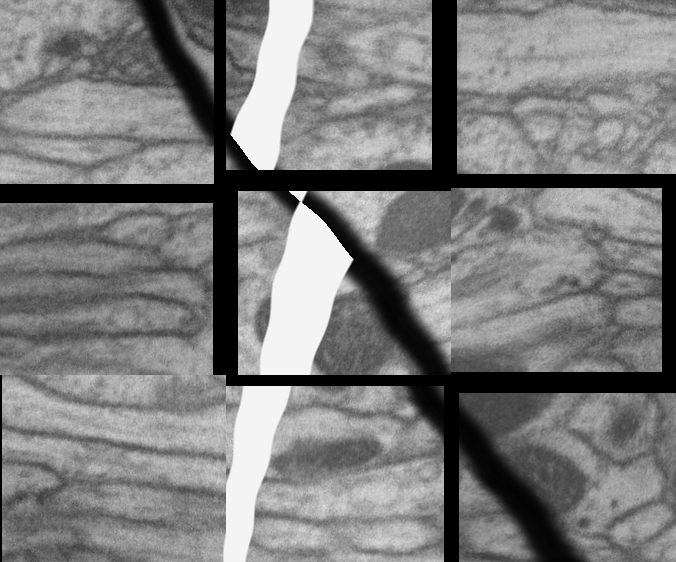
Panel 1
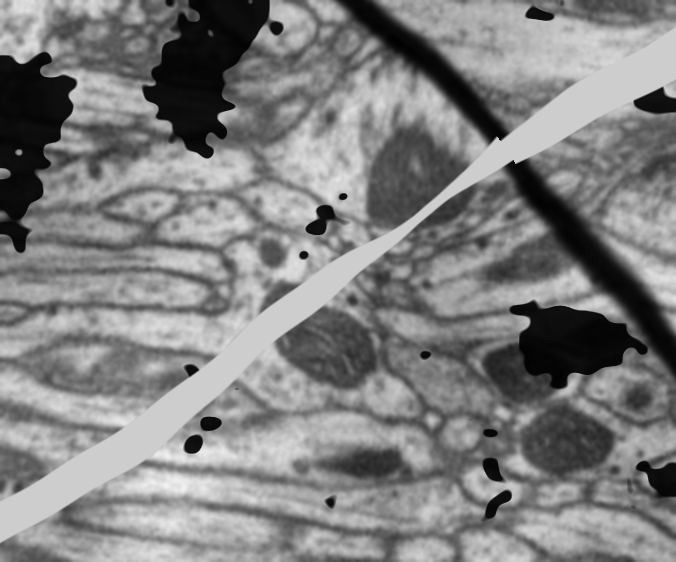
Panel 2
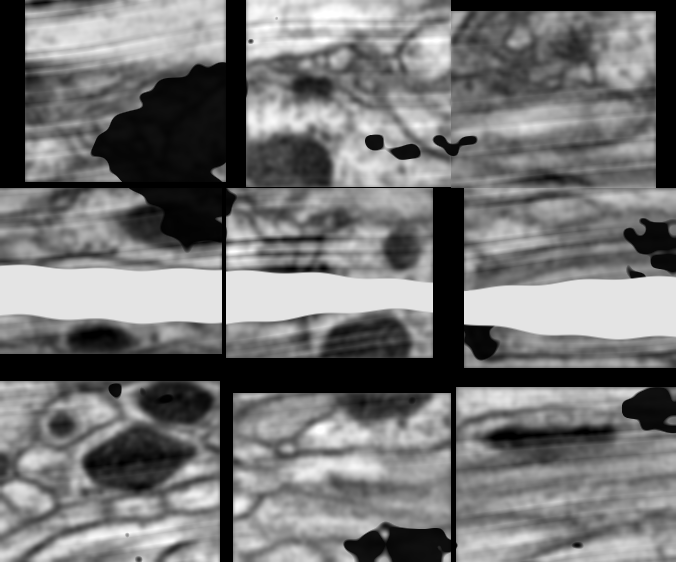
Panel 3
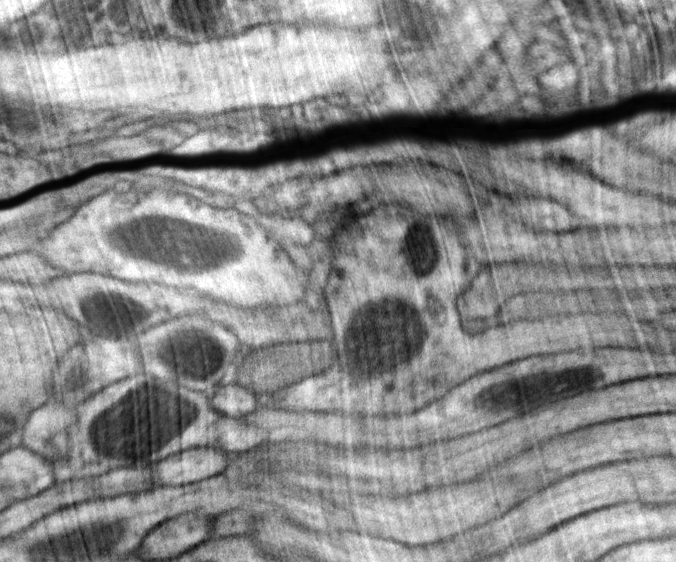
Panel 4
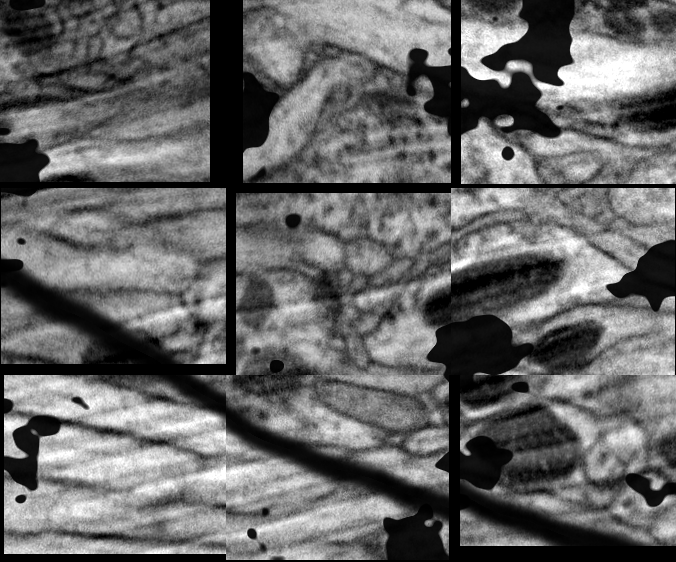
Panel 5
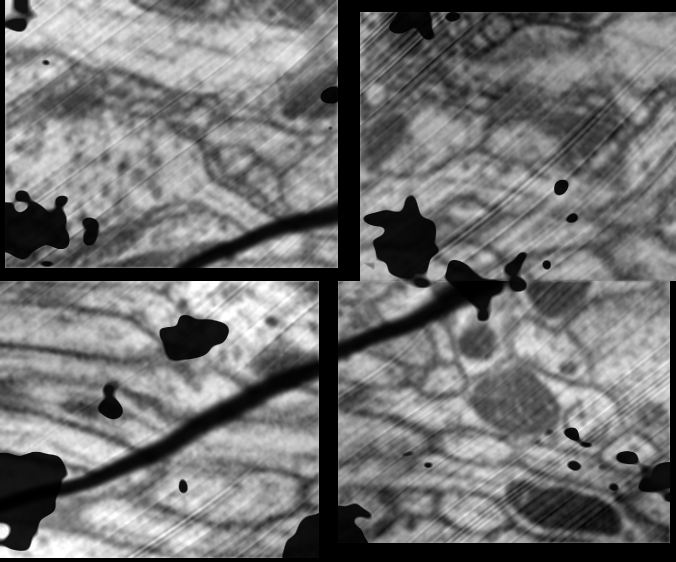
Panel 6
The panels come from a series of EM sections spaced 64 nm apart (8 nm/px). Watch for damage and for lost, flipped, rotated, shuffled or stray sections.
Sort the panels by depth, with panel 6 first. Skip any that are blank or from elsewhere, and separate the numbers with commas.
6, 5, 4, 3, 2, 1

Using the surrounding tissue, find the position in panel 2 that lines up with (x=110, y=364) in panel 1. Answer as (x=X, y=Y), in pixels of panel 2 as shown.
(x=124, y=337)

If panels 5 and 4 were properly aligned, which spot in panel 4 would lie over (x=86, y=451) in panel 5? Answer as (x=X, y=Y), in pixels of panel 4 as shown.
(x=599, y=442)

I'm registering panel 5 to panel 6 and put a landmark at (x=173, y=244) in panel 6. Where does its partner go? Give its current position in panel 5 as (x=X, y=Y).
(x=500, y=253)

